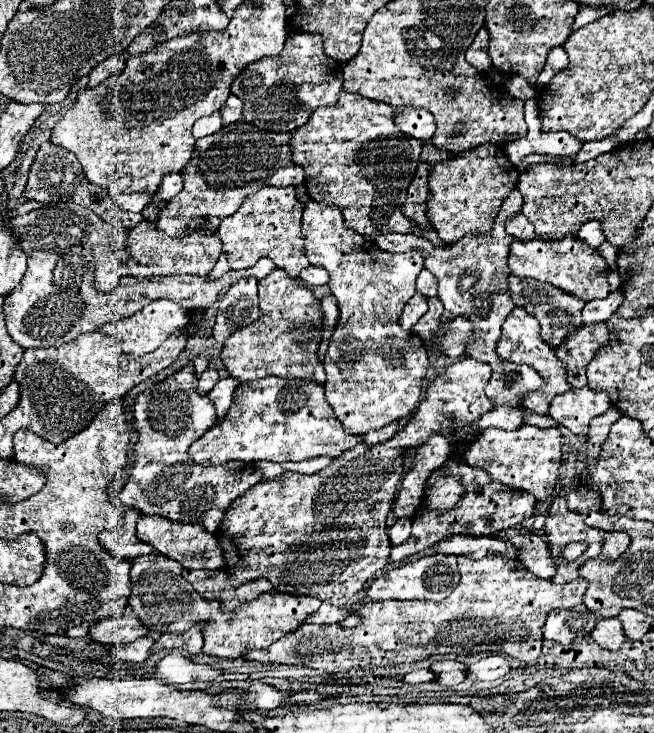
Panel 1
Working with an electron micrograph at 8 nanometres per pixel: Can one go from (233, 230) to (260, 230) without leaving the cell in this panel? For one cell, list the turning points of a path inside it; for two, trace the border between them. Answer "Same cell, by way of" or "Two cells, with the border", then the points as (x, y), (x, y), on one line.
Same cell, by way of (246, 231)

